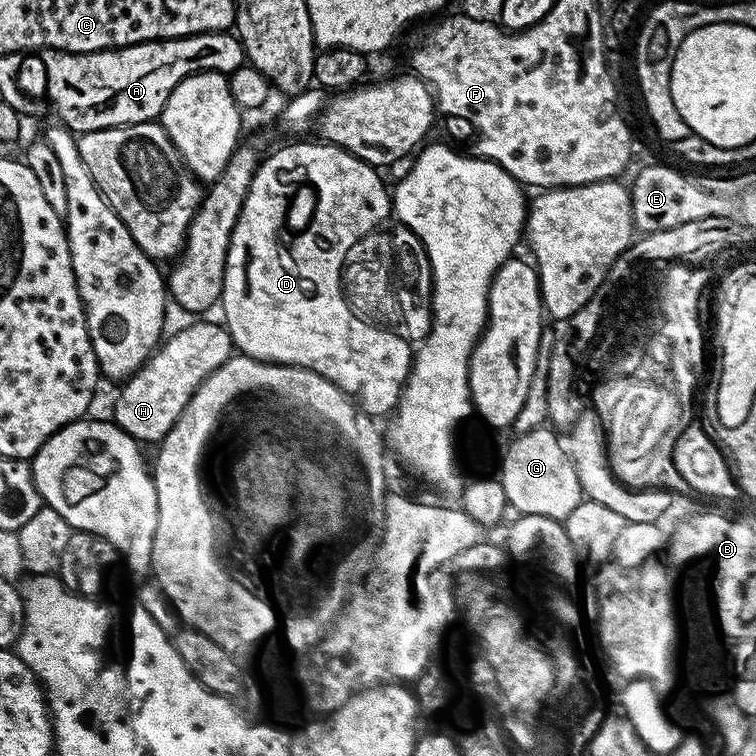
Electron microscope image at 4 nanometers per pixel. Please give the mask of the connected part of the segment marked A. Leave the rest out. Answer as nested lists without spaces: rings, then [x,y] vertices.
[[[203,32],[183,36],[180,39],[151,40],[148,43],[131,44],[129,47],[111,48],[106,51],[74,53],[46,48],[40,58],[46,63],[46,94],[52,102],[59,123],[75,132],[92,133],[94,130],[120,128],[128,124],[147,124],[159,119],[166,99],[174,86],[196,72],[218,72],[231,75],[245,65],[244,47],[232,32]]]

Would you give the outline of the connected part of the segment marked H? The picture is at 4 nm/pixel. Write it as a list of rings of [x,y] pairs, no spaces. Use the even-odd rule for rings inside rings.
[[[208,318],[197,319],[200,320],[197,324],[188,324],[178,329],[172,337],[169,335],[136,375],[129,376],[119,385],[120,393],[110,413],[111,419],[141,445],[159,445],[177,418],[184,413],[201,382],[234,355],[232,335],[223,323],[211,324],[204,319]]]

